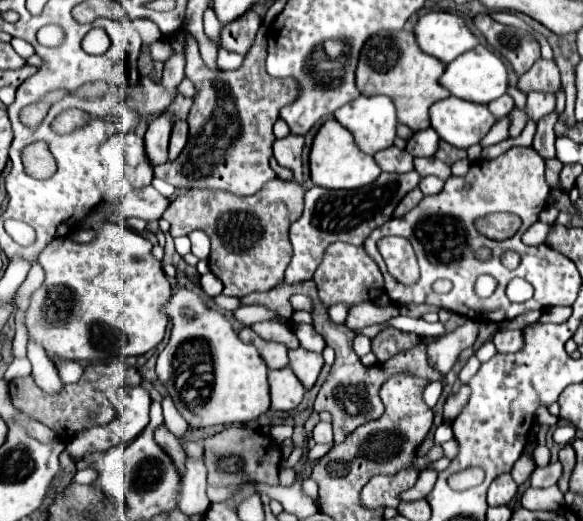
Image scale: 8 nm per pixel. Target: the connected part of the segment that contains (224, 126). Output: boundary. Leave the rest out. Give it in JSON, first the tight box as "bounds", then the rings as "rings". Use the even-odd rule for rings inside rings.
{"bounds":[154,26,300,196],"rings":[[[264,26],[260,28],[260,32],[254,40],[254,46],[246,54],[244,64],[232,72],[208,70],[200,58],[198,44],[192,36],[186,38],[184,50],[186,50],[186,78],[190,78],[198,88],[198,96],[194,98],[194,104],[188,114],[192,140],[190,140],[190,146],[184,148],[184,154],[176,162],[166,162],[166,164],[160,164],[158,168],[154,168],[154,176],[162,178],[178,188],[216,188],[216,190],[232,192],[236,196],[250,196],[250,194],[258,192],[262,188],[262,184],[276,178],[274,170],[268,164],[268,160],[272,156],[272,144],[276,140],[276,136],[272,134],[272,126],[278,120],[280,108],[298,100],[300,82],[296,82],[294,78],[276,80],[276,78],[268,76],[268,72],[264,68],[264,58],[266,58],[266,30],[264,30]],[[202,138],[204,138],[204,150],[206,150],[206,170],[202,166],[198,166]]]}

